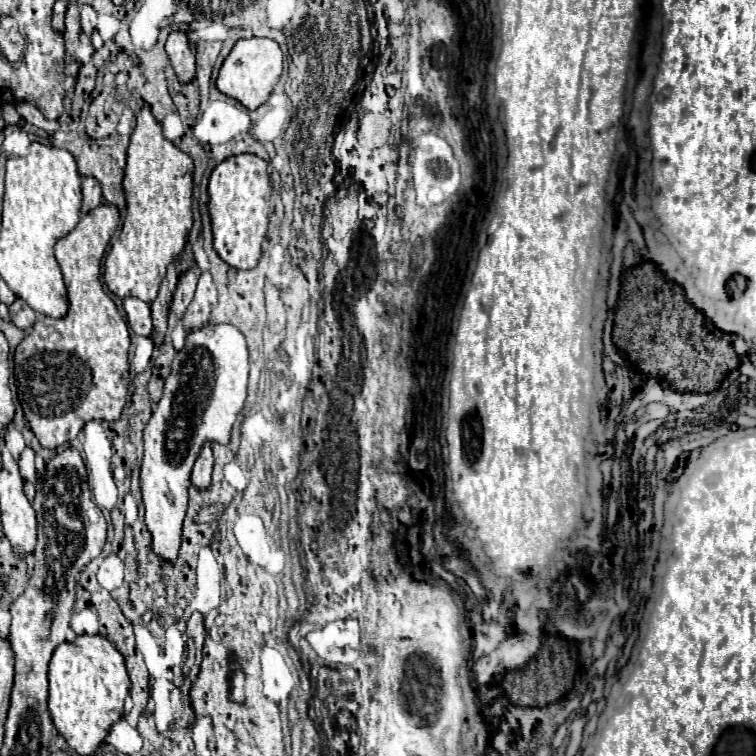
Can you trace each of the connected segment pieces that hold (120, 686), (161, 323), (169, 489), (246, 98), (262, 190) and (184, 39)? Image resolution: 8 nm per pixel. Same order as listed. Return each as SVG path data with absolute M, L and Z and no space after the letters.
M80 635L74 643L62 643L56 647L50 659L48 679L50 679L48 709L58 733L66 739L70 749L74 749L78 755L92 755L104 743L110 727L116 721L120 721L124 713L124 699L130 689L130 679L126 673L122 653L102 635Z
M166 281L158 293L158 299L152 303L152 319L154 319L154 333L152 339L156 345L162 345L166 333L166 317L168 317L168 303L166 303Z
M208 323L188 333L184 349L174 357L164 395L144 427L144 457L140 465L140 491L146 507L144 521L152 535L152 549L164 561L176 561L178 557L192 465L206 441L228 445L232 425L248 395L246 387L248 347L238 327Z
M268 37L240 39L230 51L230 55L226 57L226 61L222 63L222 69L216 79L216 87L224 95L240 101L250 111L258 109L262 103L266 103L266 99L270 97L274 85L282 75L282 59L284 55L280 51L280 45L274 39L268 39Z
M252 153L232 155L224 159L210 175L208 207L214 231L214 249L228 265L236 269L252 269L262 255L262 241L270 221L270 175L268 163Z
M182 31L170 33L166 41L166 53L172 61L172 67L178 75L180 83L190 83L196 75L196 59L194 59L194 49L188 41L188 35Z

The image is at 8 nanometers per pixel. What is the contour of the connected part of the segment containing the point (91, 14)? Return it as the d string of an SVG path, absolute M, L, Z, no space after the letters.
M82 5L82 29L84 33L92 33L96 29L96 11L90 5Z

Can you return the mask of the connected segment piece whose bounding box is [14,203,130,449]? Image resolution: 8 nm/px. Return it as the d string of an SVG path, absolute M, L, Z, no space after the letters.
M102 203L86 213L72 233L56 243L54 253L68 289L70 311L62 319L40 317L16 347L14 373L18 399L42 447L54 449L70 443L92 419L120 419L126 405L130 385L128 325L118 313L116 303L104 293L100 281L102 257L118 221L118 207Z

